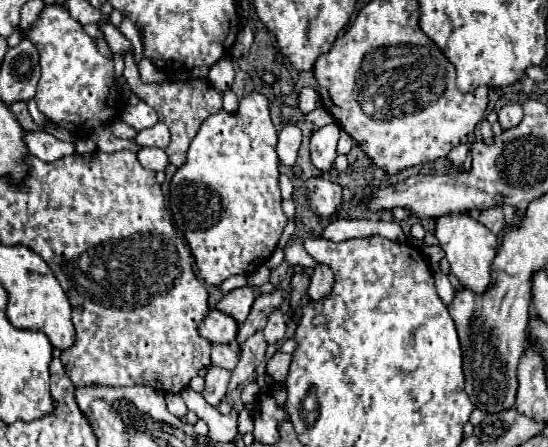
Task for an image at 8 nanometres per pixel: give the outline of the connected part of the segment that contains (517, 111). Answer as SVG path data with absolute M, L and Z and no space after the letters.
M508 101L500 111L498 111L498 121L502 129L516 127L522 119L522 105L518 101Z

